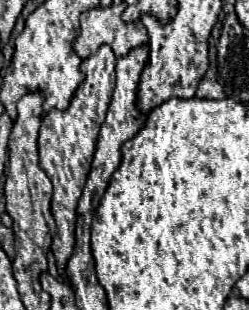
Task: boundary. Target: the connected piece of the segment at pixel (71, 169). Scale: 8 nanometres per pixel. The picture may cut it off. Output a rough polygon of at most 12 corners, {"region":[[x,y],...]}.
{"region":[[108,45],[82,61],[66,111],[42,119],[40,167],[54,185],[58,273],[74,253],[76,203],[116,87]]}

